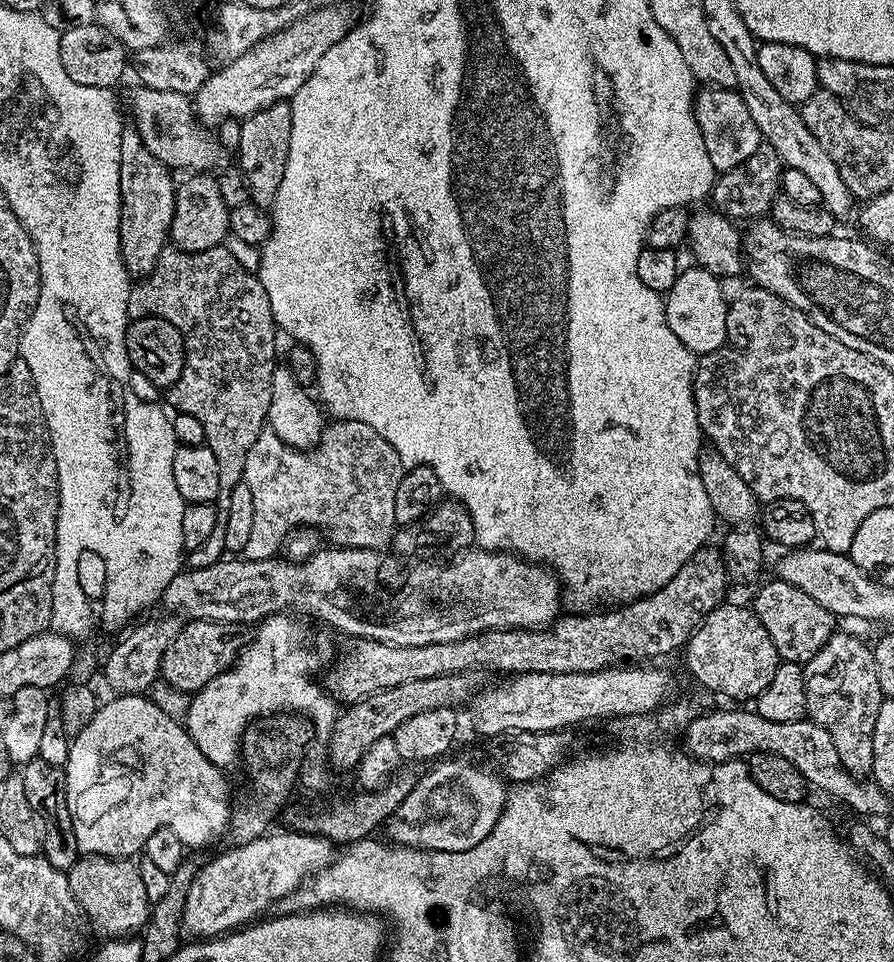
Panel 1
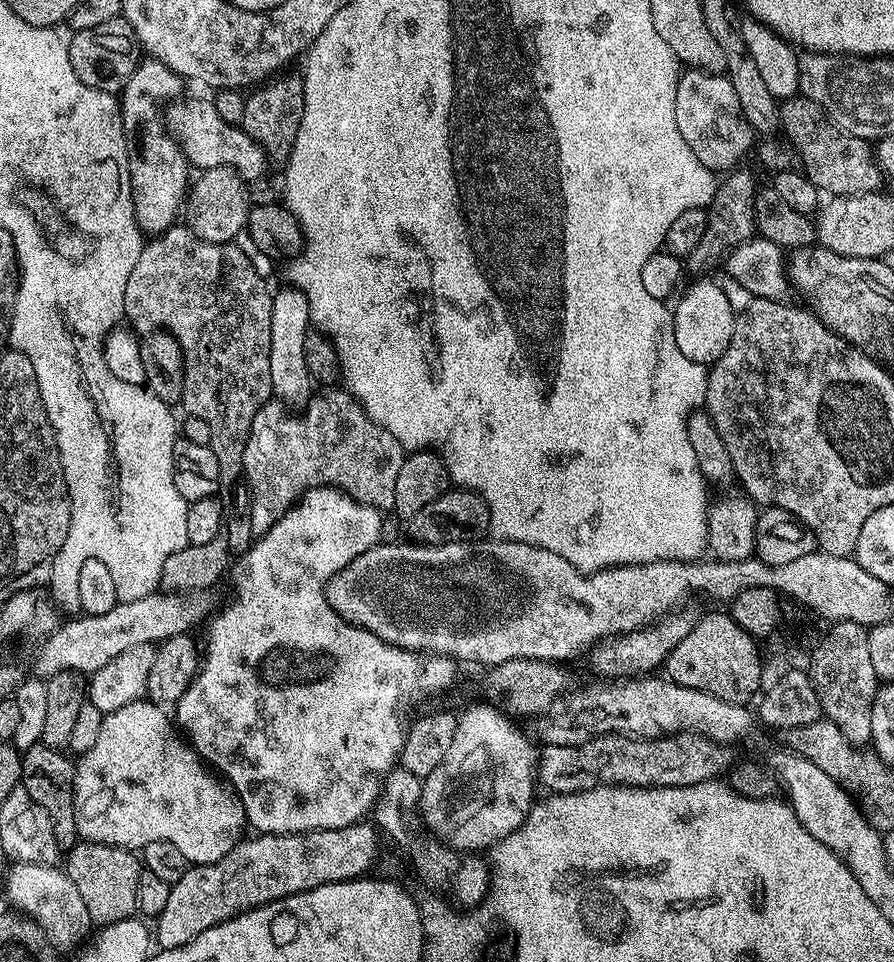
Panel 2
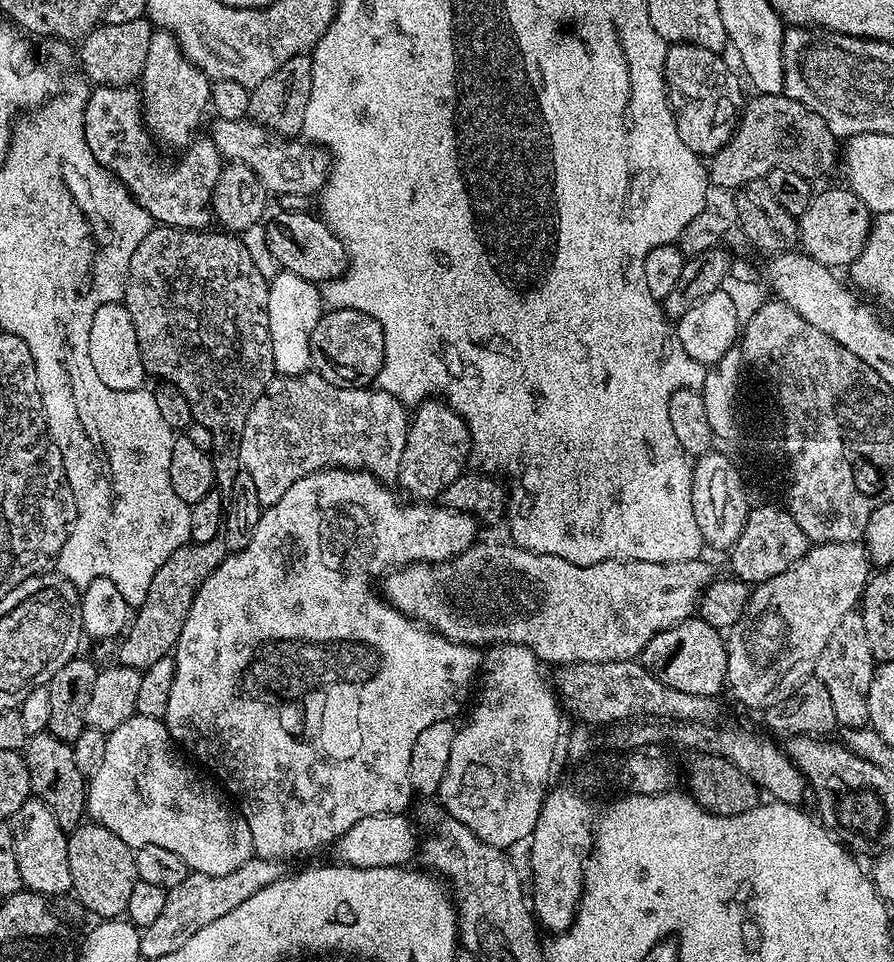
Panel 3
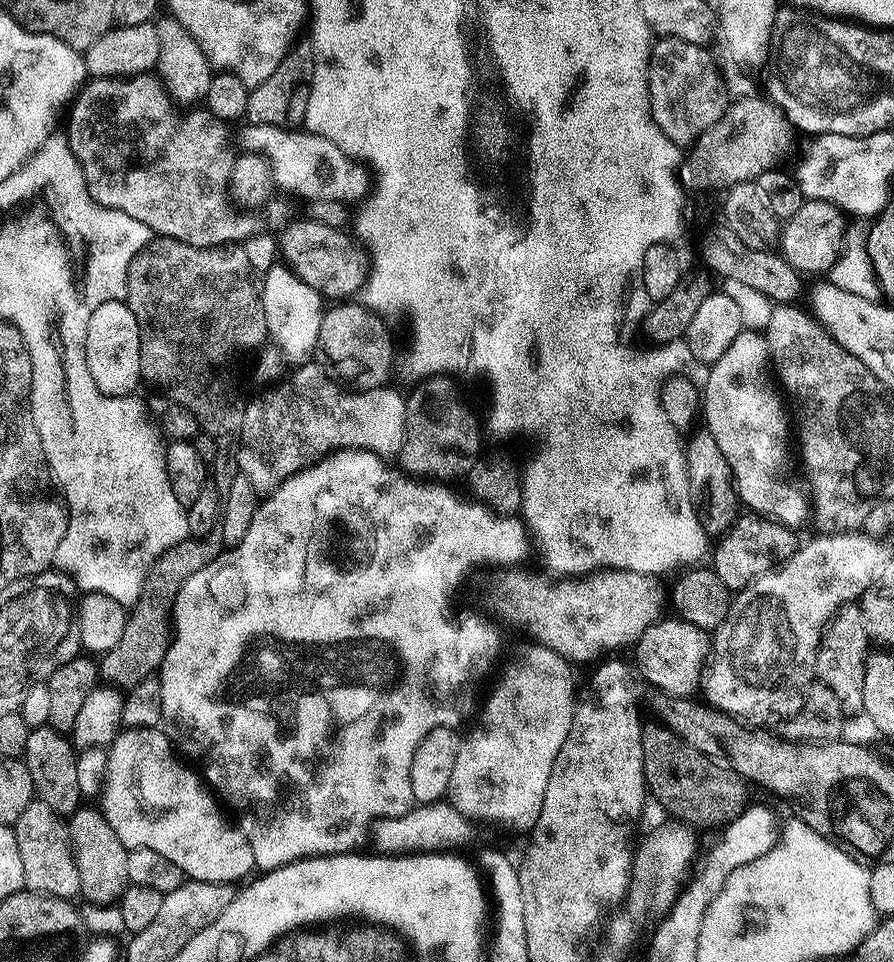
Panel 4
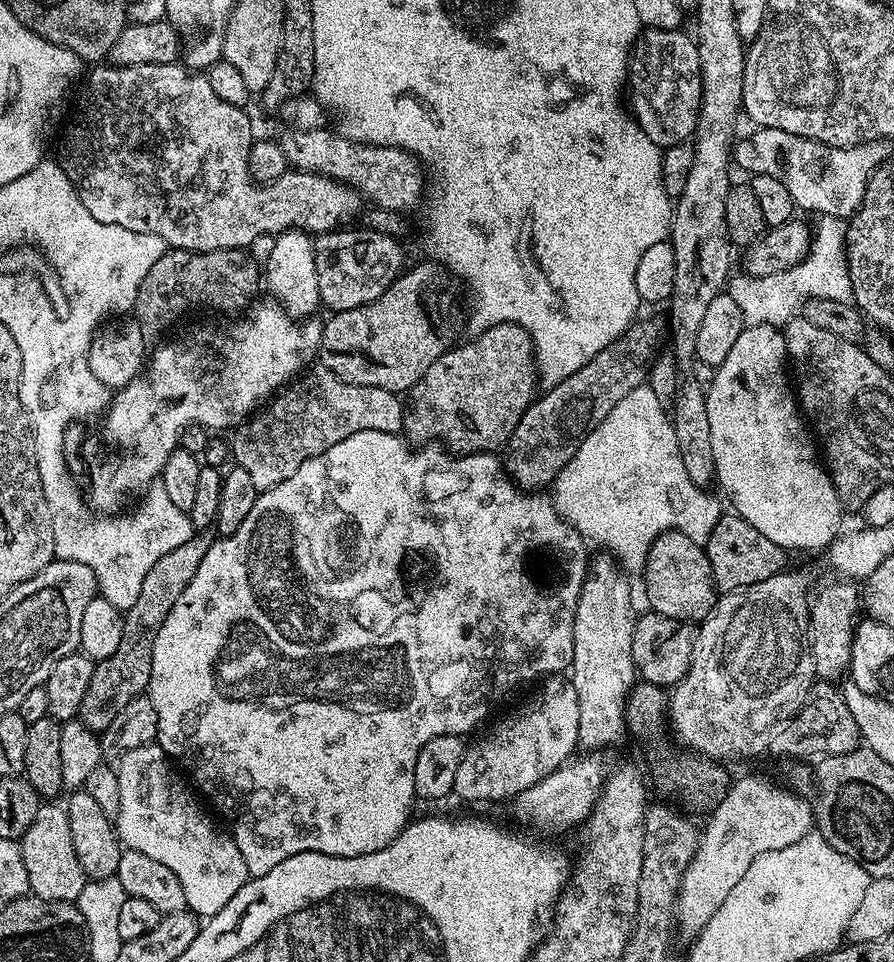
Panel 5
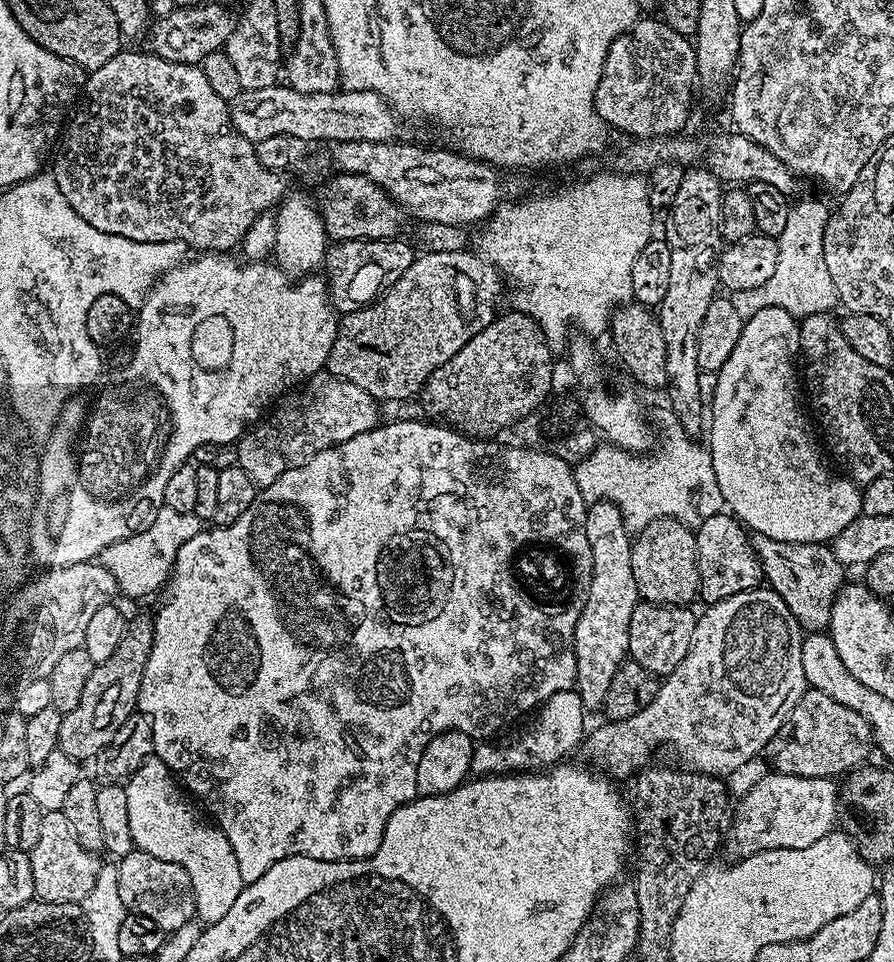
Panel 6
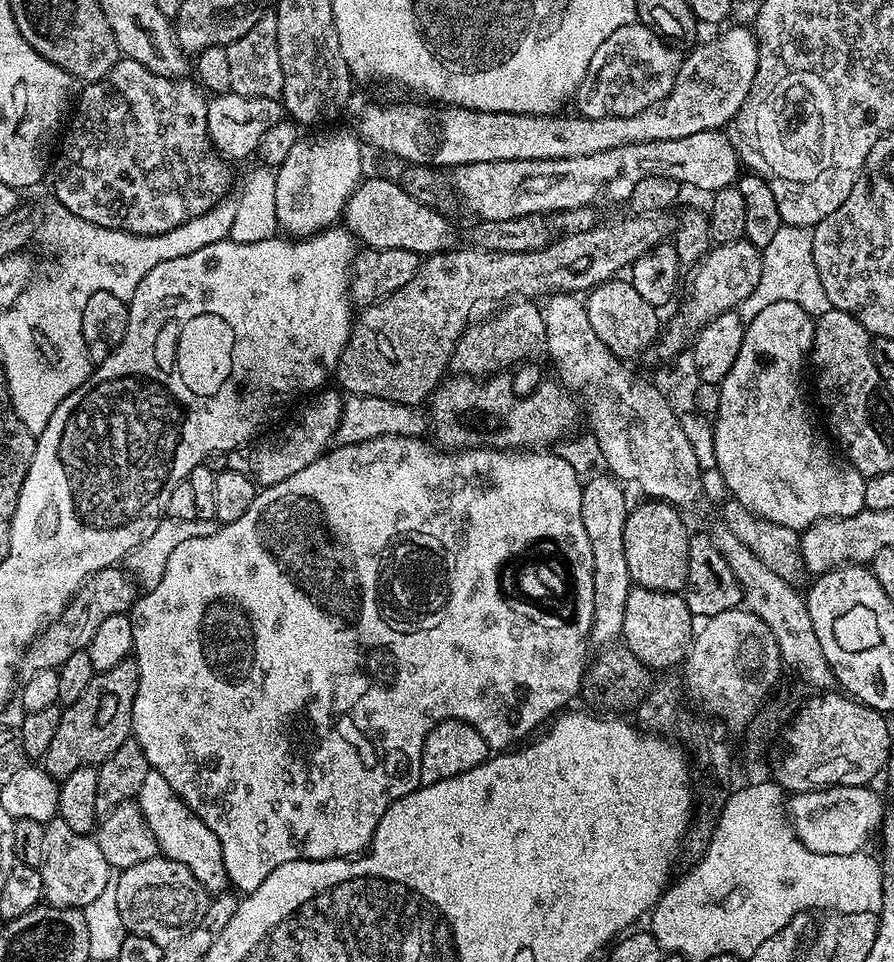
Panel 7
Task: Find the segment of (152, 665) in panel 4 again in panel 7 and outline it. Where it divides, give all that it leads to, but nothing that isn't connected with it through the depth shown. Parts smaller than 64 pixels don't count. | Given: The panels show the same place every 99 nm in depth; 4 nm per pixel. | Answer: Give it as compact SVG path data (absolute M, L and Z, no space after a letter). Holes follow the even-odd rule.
M132 658L93 676L86 694L61 711L57 733L42 761L45 771L57 780L64 779L78 768L98 766L128 740L132 733L133 702L139 677Z

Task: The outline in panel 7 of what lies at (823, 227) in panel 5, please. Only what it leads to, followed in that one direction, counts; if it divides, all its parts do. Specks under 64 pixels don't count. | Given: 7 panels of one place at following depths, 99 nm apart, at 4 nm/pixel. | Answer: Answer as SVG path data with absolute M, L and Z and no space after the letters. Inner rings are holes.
M781 223L780 232L774 234L770 246L762 249L760 261L762 274L758 278L758 286L750 290L750 298L743 300L738 309L741 320L747 322L758 318L758 314L762 314L762 310L774 302L798 302L798 306L802 306L802 310L809 312L813 318L832 307L830 298L826 298L826 290L822 290L818 268L814 266L812 234L809 229Z

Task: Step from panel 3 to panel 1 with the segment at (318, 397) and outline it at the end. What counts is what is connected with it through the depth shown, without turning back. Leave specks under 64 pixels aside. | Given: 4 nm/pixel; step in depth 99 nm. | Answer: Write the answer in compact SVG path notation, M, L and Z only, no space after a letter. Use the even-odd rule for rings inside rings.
M333 419L320 435L316 447L307 450L291 448L271 430L260 432L254 446L250 446L250 454L246 454L242 481L250 486L250 495L254 497L254 523L242 553L243 559L273 559L293 533L312 530L308 528L321 528L328 532L332 539L329 541L341 548L384 550L392 540L392 528L397 527L394 498L398 495L398 482L402 482L405 471L406 466L398 458L398 450L394 450L394 446L390 446L374 426L366 426L366 422Z

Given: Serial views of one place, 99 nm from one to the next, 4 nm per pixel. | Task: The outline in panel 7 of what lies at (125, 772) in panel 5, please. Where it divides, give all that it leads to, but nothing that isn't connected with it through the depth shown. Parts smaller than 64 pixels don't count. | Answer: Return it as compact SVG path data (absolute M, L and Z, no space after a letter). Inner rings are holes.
M149 770L146 782L142 782L142 790L137 794L135 801L140 805L156 839L157 849L163 855L169 860L186 865L190 874L194 874L194 878L198 878L198 882L202 882L202 886L210 894L219 894L229 887L222 846L214 830L210 830L210 826L206 826L202 818L198 818L184 805L180 795L170 786L170 782L166 782L166 778L162 778L162 774Z

